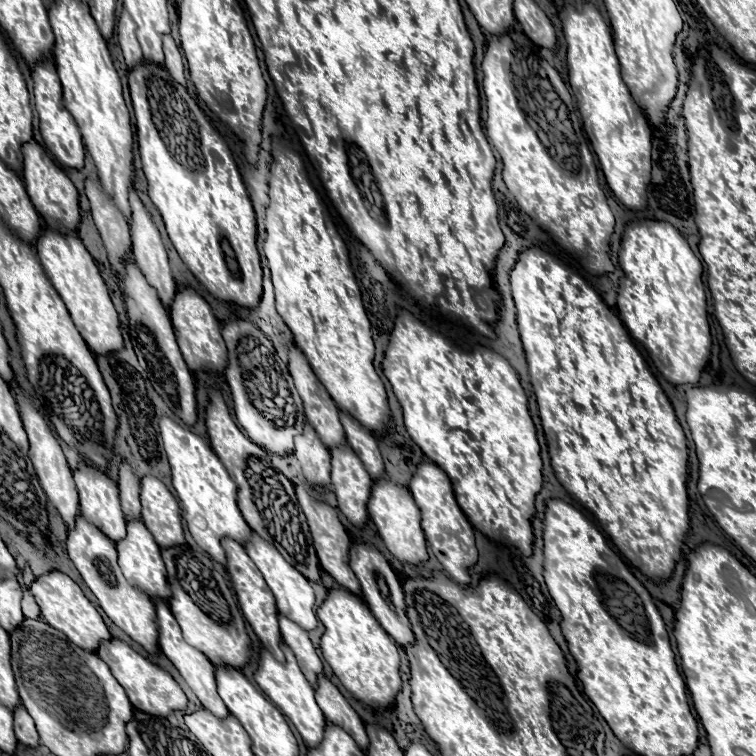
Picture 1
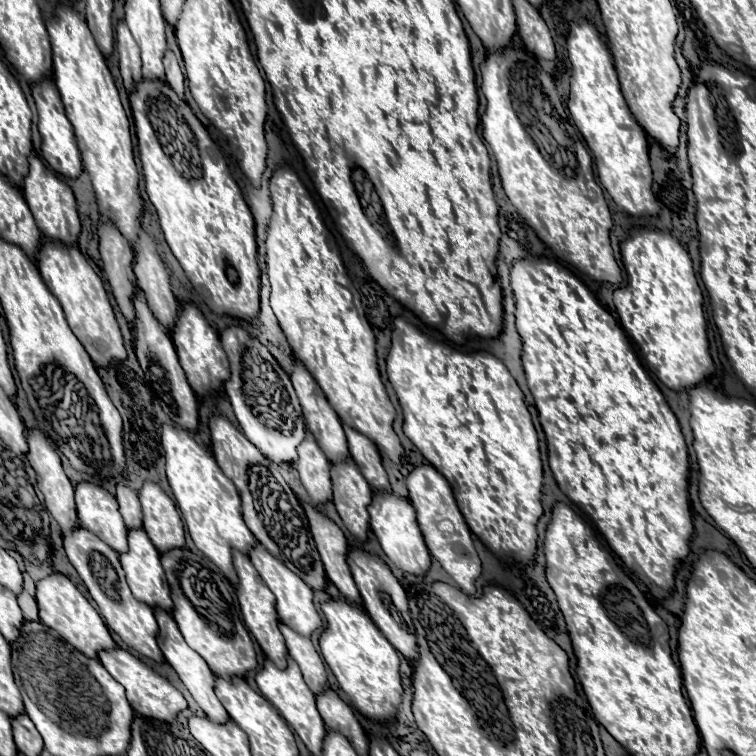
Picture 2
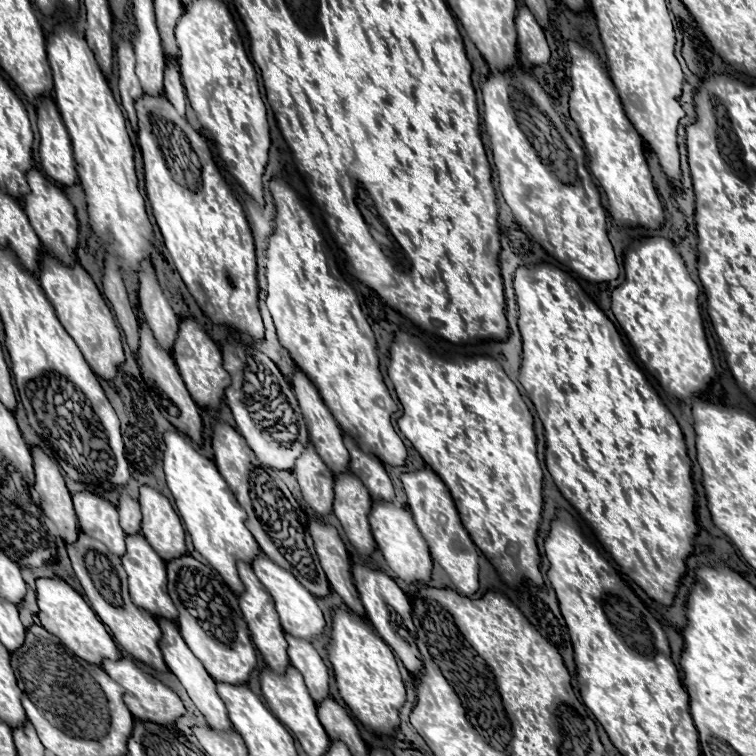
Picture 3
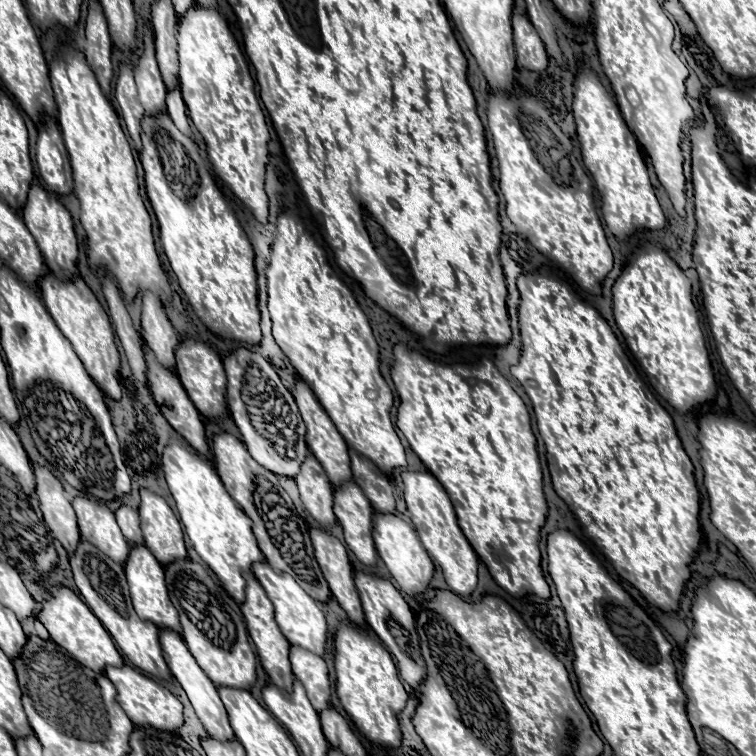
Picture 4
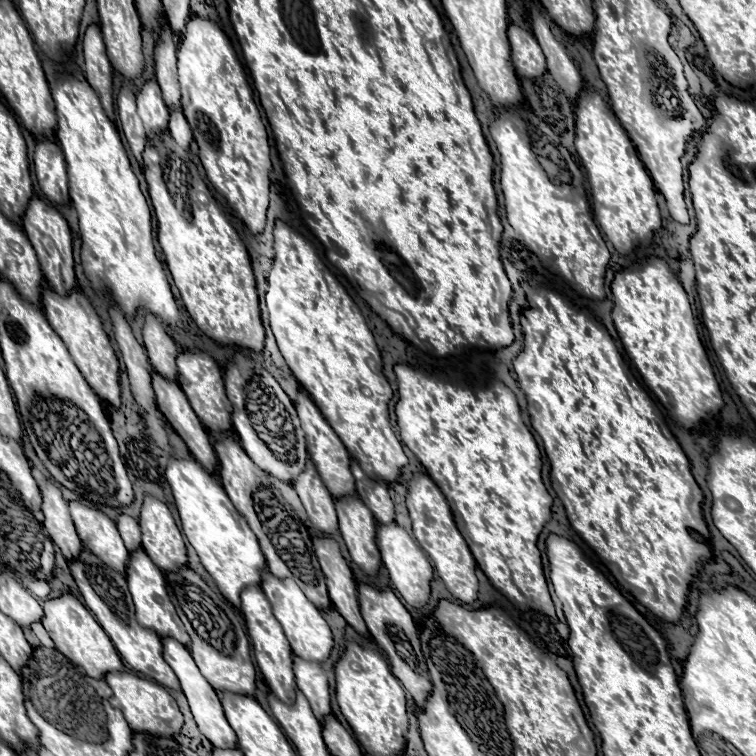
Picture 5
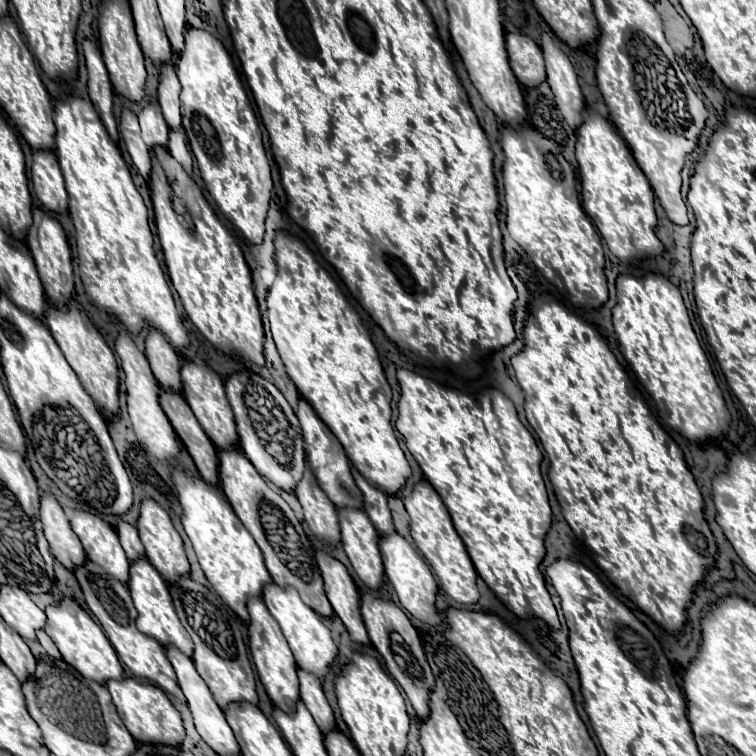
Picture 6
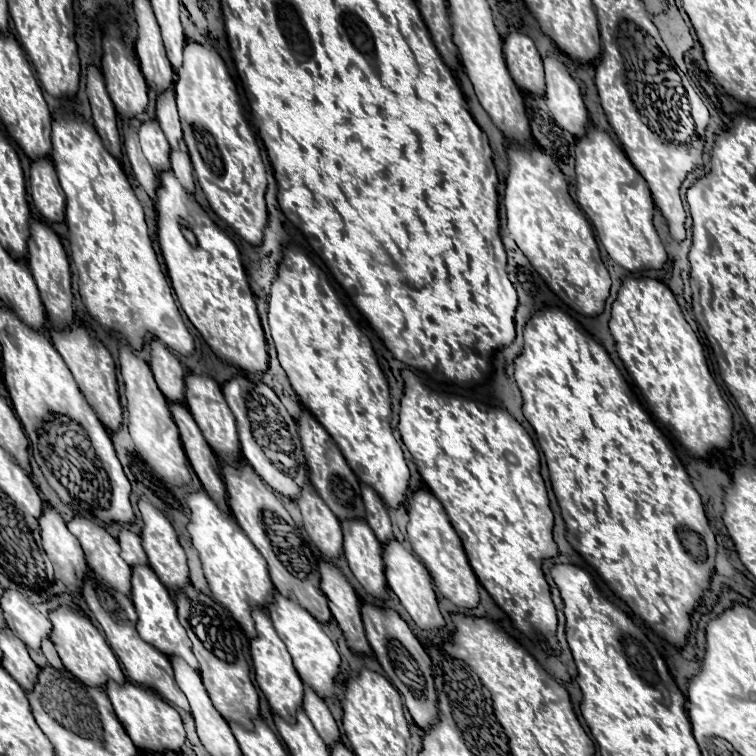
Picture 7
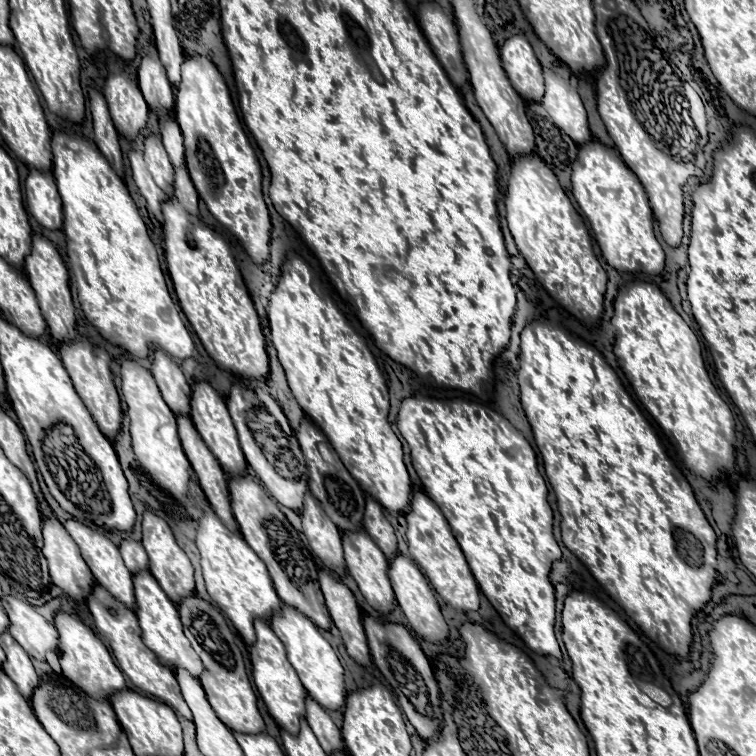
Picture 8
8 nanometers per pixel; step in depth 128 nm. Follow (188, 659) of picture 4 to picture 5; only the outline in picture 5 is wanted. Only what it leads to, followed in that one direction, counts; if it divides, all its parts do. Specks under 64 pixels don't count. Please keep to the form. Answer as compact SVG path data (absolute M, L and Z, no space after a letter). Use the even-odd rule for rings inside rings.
M162 638L162 644L164 644L164 660L172 666L172 670L176 672L180 684L182 684L182 692L186 694L188 698L188 704L192 708L192 714L194 714L194 720L200 728L200 732L216 746L216 748L236 748L236 734L234 730L230 728L226 716L224 716L224 710L222 710L222 704L216 696L216 690L208 684L208 680L200 674L198 666L194 664L192 656L190 656L190 650L186 646L182 646L180 642L176 642L174 638Z

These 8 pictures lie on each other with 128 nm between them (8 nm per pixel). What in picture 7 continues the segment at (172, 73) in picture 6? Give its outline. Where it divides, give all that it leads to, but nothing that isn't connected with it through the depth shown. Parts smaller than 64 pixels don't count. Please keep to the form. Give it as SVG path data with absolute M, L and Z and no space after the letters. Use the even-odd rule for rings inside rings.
M170 86L168 90L164 90L158 96L158 104L156 104L156 120L160 122L168 142L172 148L180 146L182 140L182 128L180 128L180 120L178 120L178 110L176 110L176 98L174 98L174 86Z

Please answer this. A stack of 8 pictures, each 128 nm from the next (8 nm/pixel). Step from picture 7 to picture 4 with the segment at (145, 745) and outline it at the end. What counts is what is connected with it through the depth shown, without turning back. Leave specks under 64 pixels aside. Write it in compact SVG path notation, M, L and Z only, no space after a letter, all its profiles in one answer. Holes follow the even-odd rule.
M106 666L106 676L114 682L116 690L118 690L118 704L124 708L124 712L128 714L128 718L132 718L132 722L136 726L154 726L158 730L178 730L182 726L182 702L164 686L156 684L154 680L142 676L140 672L132 670L130 666L122 666L122 668L114 668L114 666Z

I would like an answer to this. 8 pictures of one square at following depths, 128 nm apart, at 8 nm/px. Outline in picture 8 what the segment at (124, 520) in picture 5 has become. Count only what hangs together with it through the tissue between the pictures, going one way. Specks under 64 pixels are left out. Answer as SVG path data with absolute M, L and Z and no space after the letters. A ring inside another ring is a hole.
M130 538L122 540L120 554L122 554L122 558L124 558L124 562L132 574L138 574L140 570L148 568L148 556L146 556L146 550L140 542L134 542Z

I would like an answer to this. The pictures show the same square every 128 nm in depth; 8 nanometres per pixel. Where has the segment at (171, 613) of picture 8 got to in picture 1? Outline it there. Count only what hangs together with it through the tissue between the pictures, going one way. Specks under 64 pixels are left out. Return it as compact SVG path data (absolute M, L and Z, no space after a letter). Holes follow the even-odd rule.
M142 520L128 522L128 536L124 540L120 540L116 544L116 548L118 548L118 564L124 572L124 576L128 578L128 582L132 582L136 588L144 590L152 598L166 600L172 596L168 582L166 582L166 568L164 568L164 562L160 556L160 546L154 542L154 536L148 532L148 528L144 526Z

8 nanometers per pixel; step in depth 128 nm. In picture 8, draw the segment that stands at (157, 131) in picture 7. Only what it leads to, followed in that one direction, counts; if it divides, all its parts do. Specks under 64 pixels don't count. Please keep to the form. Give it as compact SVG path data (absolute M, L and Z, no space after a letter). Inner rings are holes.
M150 134L144 138L144 160L146 160L146 166L148 166L150 174L154 176L156 184L166 194L172 194L172 190L174 190L174 168L170 164L170 158L164 150L160 136Z

